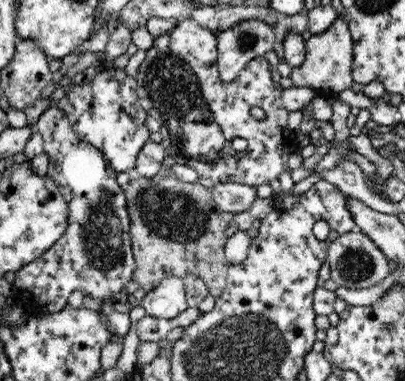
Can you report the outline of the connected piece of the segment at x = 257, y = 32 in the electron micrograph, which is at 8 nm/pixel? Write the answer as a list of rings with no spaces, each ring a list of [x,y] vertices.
[[[249,19],[236,23],[226,31],[215,33],[218,42],[217,70],[221,83],[231,83],[238,77],[238,73],[253,59],[264,57],[265,53],[275,47],[275,33],[273,27],[259,19]]]

